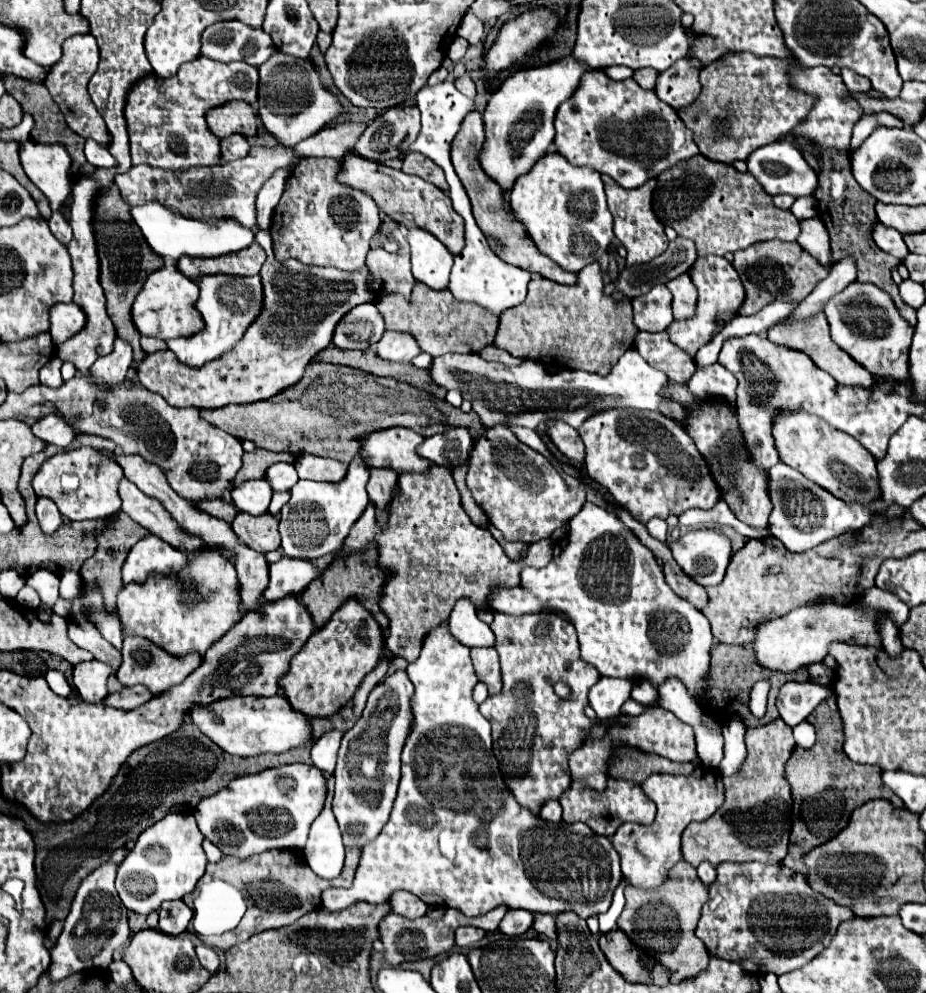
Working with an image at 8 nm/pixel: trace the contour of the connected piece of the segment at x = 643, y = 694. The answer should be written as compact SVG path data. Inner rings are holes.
M639 680L633 684L633 692L631 692L631 698L637 700L639 704L651 704L657 700L657 694L655 694L655 686L649 684L647 680Z

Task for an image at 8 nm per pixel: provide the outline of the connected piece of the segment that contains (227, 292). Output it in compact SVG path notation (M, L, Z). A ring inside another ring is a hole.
M211 274L211 276L201 276L195 282L199 286L199 298L195 302L195 308L201 314L205 326L193 336L166 341L168 348L187 366L207 364L215 360L219 352L225 352L227 348L235 346L239 342L239 336L243 336L243 332L247 330L251 320L255 320L259 308L263 306L263 286L259 276L241 278L229 274Z

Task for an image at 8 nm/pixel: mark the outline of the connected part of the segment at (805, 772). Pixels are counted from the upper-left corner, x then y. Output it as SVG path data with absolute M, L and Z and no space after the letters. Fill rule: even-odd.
M835 696L823 700L807 718L817 730L817 742L809 750L795 748L793 756L787 762L787 780L793 792L793 832L789 842L789 852L783 864L791 870L799 870L807 874L803 864L803 856L813 848L829 842L835 834L839 834L855 808L863 806L867 800L885 798L893 806L901 808L903 802L897 798L889 786L881 780L881 768L863 766L851 762L843 752L843 722L839 716L839 708Z

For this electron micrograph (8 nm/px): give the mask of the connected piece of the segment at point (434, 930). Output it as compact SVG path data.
M495 908L495 912L481 916L481 918L467 918L461 912L455 910L447 910L443 920L431 920L427 916L415 918L415 920L407 920L403 916L397 914L389 914L383 922L381 922L381 942L385 946L385 960L393 966L401 964L401 962L413 962L413 960L423 960L423 958L433 958L439 954L445 954L453 948L453 934L459 926L477 926L483 928L485 932L497 932L499 930L499 922L503 920L507 908Z

